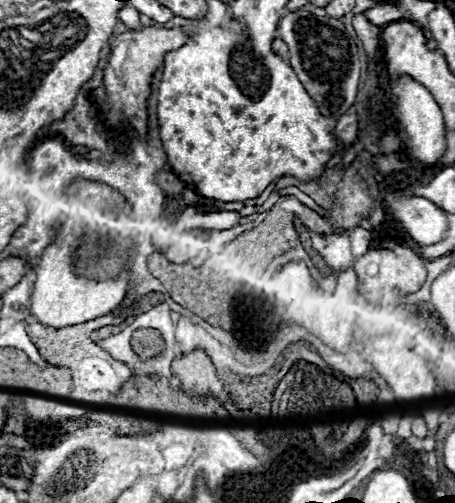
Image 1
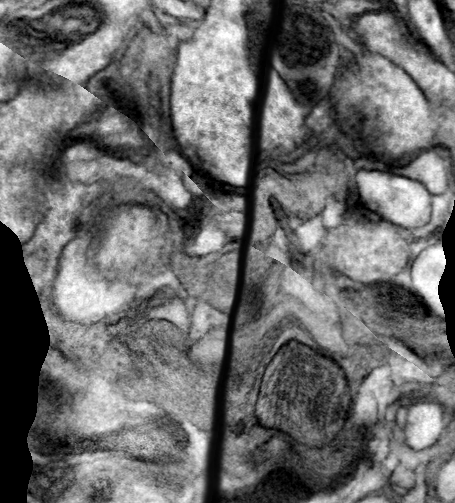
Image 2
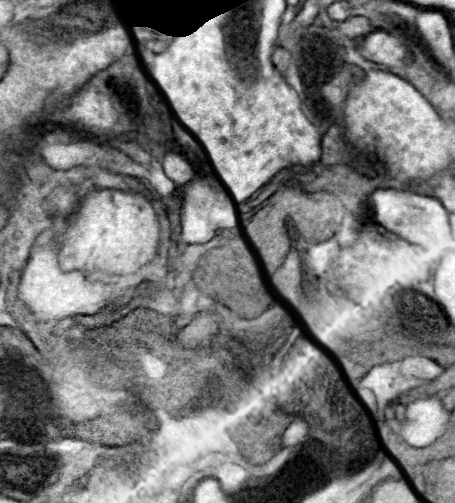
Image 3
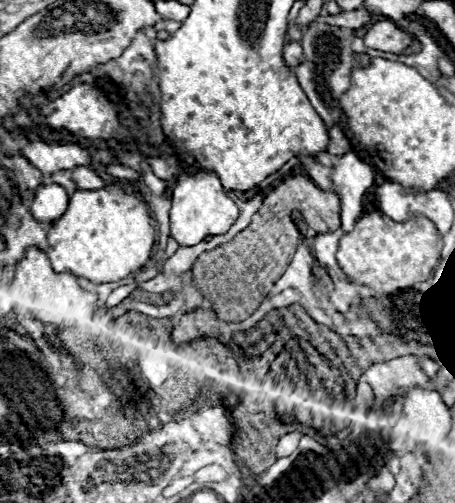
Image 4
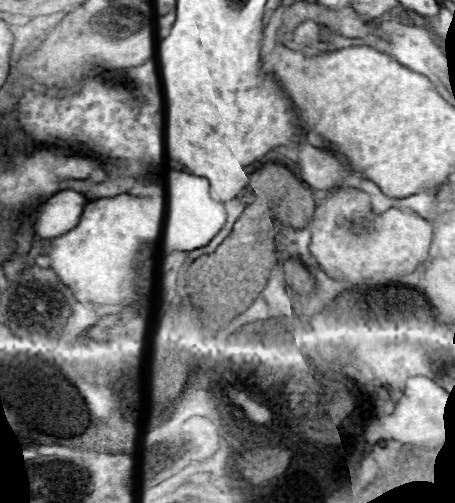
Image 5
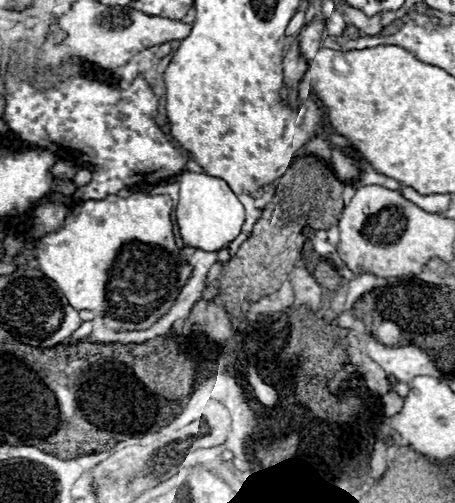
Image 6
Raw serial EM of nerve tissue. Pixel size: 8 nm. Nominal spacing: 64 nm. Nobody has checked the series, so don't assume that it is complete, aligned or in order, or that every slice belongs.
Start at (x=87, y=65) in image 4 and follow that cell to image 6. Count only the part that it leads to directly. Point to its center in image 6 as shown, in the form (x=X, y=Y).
(x=107, y=36)

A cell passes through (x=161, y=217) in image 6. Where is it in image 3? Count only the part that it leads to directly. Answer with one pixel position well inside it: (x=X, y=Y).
(x=115, y=234)

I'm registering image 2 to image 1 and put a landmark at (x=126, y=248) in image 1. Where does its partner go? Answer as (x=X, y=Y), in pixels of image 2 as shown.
(x=142, y=241)

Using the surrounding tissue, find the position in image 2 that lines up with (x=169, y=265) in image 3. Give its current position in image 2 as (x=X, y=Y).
(x=182, y=277)

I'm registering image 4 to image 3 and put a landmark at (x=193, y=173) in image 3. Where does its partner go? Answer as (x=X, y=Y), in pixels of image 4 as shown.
(x=183, y=174)

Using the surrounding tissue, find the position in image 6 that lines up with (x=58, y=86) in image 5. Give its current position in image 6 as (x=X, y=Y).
(x=46, y=88)

